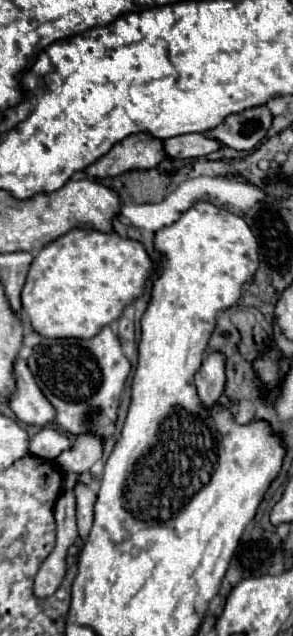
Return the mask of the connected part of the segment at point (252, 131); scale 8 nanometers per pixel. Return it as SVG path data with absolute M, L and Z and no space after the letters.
M259 105L259 107L245 109L241 113L229 115L221 125L217 125L215 129L209 129L207 137L237 151L251 151L267 135L271 121L273 121L273 115L269 113L269 109L265 105Z

